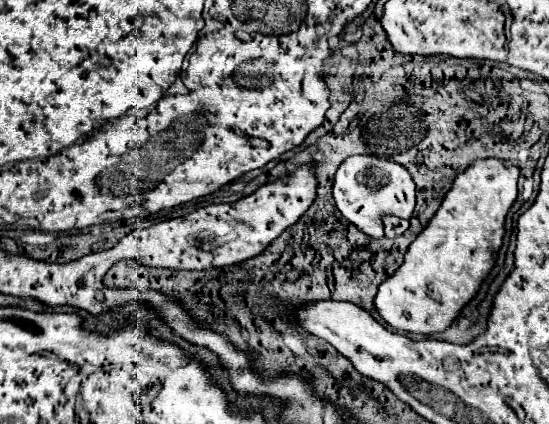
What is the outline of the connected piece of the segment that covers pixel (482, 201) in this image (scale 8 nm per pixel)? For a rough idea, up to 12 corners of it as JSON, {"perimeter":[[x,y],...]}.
{"perimeter":[[520,172],[458,174],[374,304],[446,332],[504,244]]}

